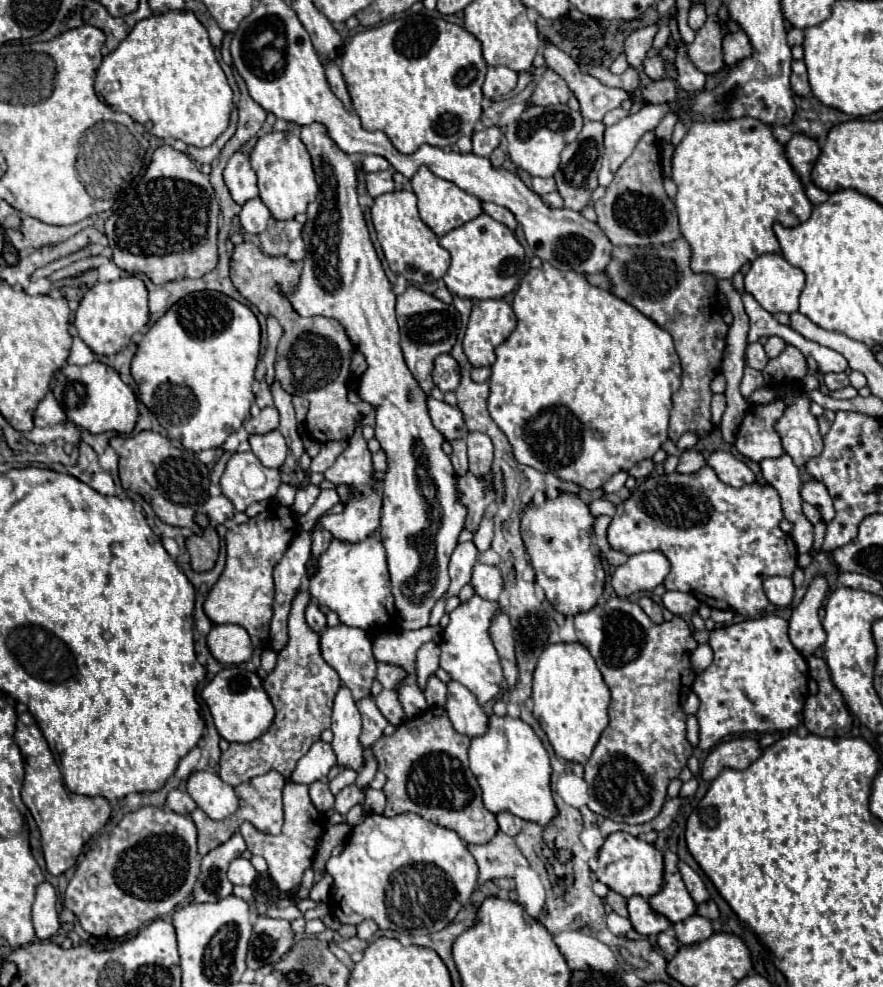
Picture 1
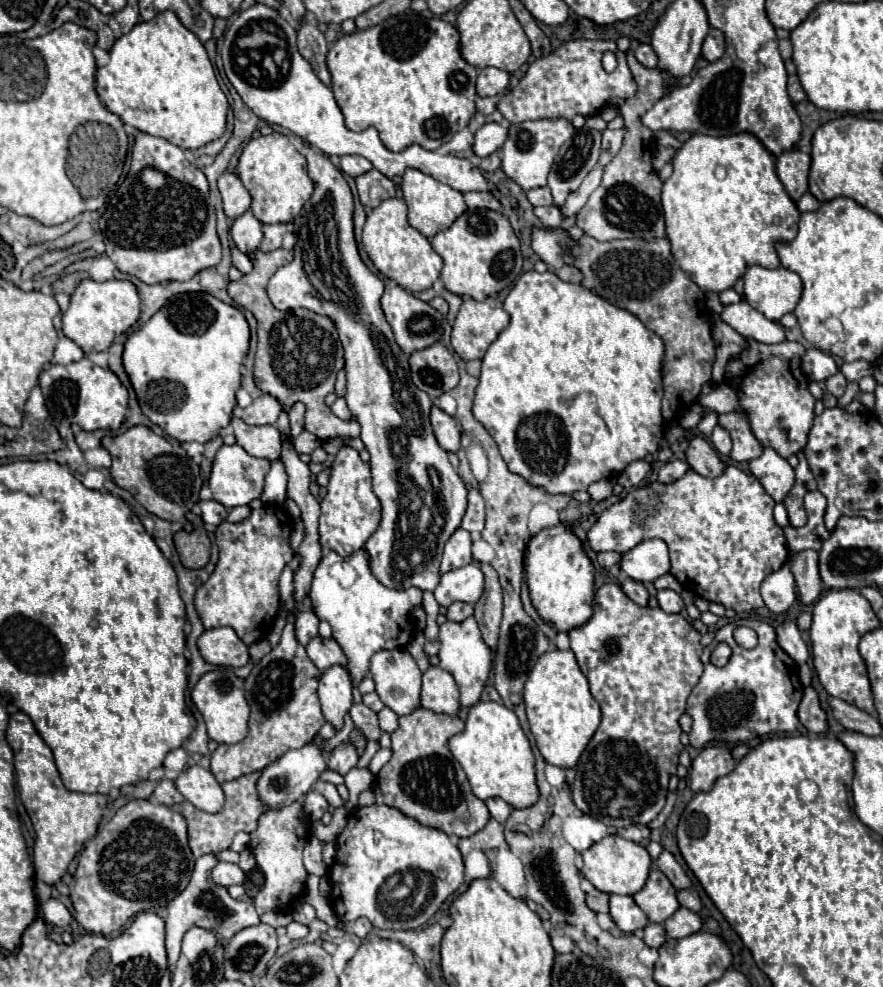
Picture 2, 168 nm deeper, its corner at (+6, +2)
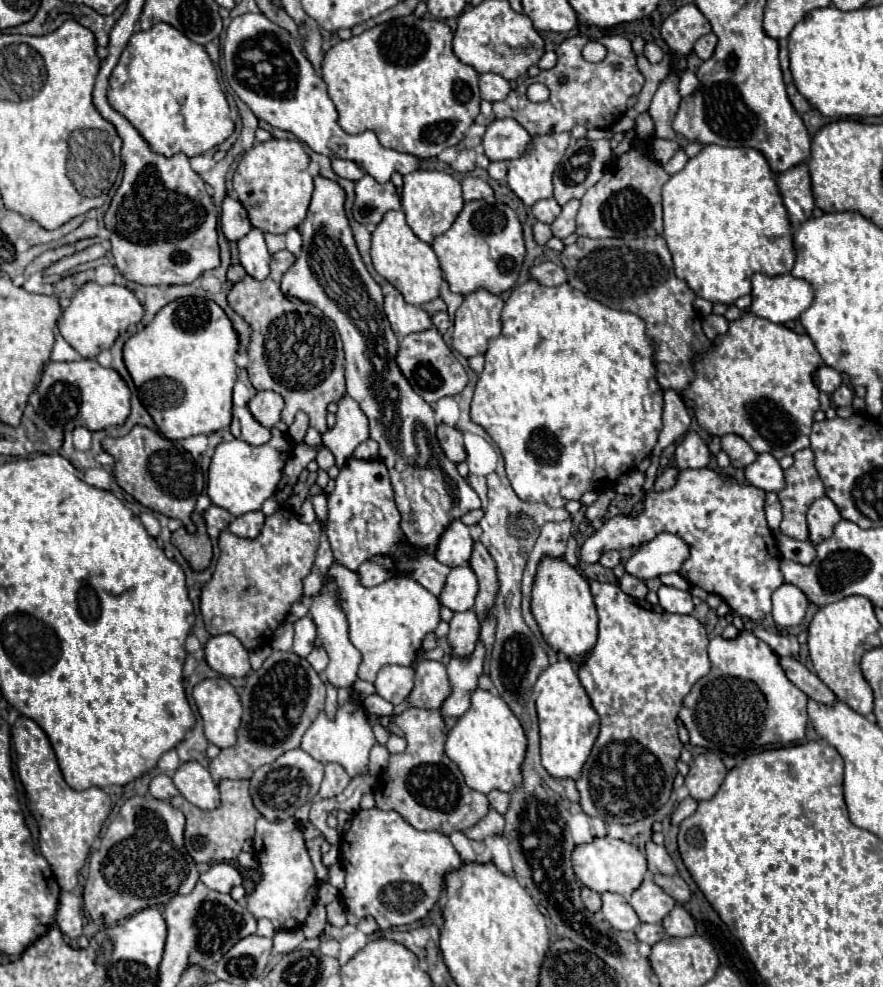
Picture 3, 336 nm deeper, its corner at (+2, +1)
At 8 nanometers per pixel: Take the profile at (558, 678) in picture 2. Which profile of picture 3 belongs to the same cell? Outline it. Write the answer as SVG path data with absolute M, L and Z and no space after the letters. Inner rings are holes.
M560 657L554 665L548 665L534 685L534 695L540 723L540 753L544 769L548 769L552 777L580 777L582 765L588 759L590 749L598 737L600 717L592 707L592 701L582 687L572 661L568 657Z

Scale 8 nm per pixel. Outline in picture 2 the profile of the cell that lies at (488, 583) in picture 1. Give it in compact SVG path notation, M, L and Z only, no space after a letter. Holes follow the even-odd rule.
M468 564L452 572L442 574L440 584L434 590L434 596L440 606L450 606L452 602L476 604L484 592L484 574L478 564Z

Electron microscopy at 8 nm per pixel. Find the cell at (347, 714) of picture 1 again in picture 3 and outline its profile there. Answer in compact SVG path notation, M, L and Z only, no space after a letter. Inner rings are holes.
M326 583L318 595L312 597L312 603L310 603L310 615L318 627L318 637L322 639L322 647L326 649L328 657L330 657L330 663L326 667L326 671L322 673L324 681L334 685L336 689L340 687L346 687L346 689L352 689L354 681L358 679L356 677L356 671L358 671L358 665L360 665L360 651L350 643L348 639L348 625L346 625L346 617L336 601L336 587L332 583Z

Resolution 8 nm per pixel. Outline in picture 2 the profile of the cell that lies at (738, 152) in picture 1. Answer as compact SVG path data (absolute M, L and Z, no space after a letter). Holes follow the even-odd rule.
M744 132L744 134L736 134L736 136L722 136L722 138L714 138L714 136L704 136L704 134L694 134L690 140L684 142L684 146L676 152L674 156L674 172L672 176L664 182L662 186L662 210L664 210L664 220L666 220L666 238L670 240L670 246L672 246L672 256L676 260L676 264L704 290L704 292L716 292L720 294L722 290L728 290L736 284L738 278L744 276L744 270L748 266L764 266L764 268L778 268L780 266L780 260L778 260L778 254L776 254L776 248L774 244L776 242L782 242L782 244L788 244L792 242L792 238L796 236L798 232L798 220L800 220L800 212L796 208L796 204L790 200L790 196L786 194L782 182L778 180L776 176L776 166L774 166L774 156L762 146L762 142Z

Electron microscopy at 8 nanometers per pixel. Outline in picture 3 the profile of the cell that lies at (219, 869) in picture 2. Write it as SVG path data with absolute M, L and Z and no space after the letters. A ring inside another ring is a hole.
M212 863L206 873L200 875L200 881L212 891L230 893L232 887L242 885L242 877L232 863Z

